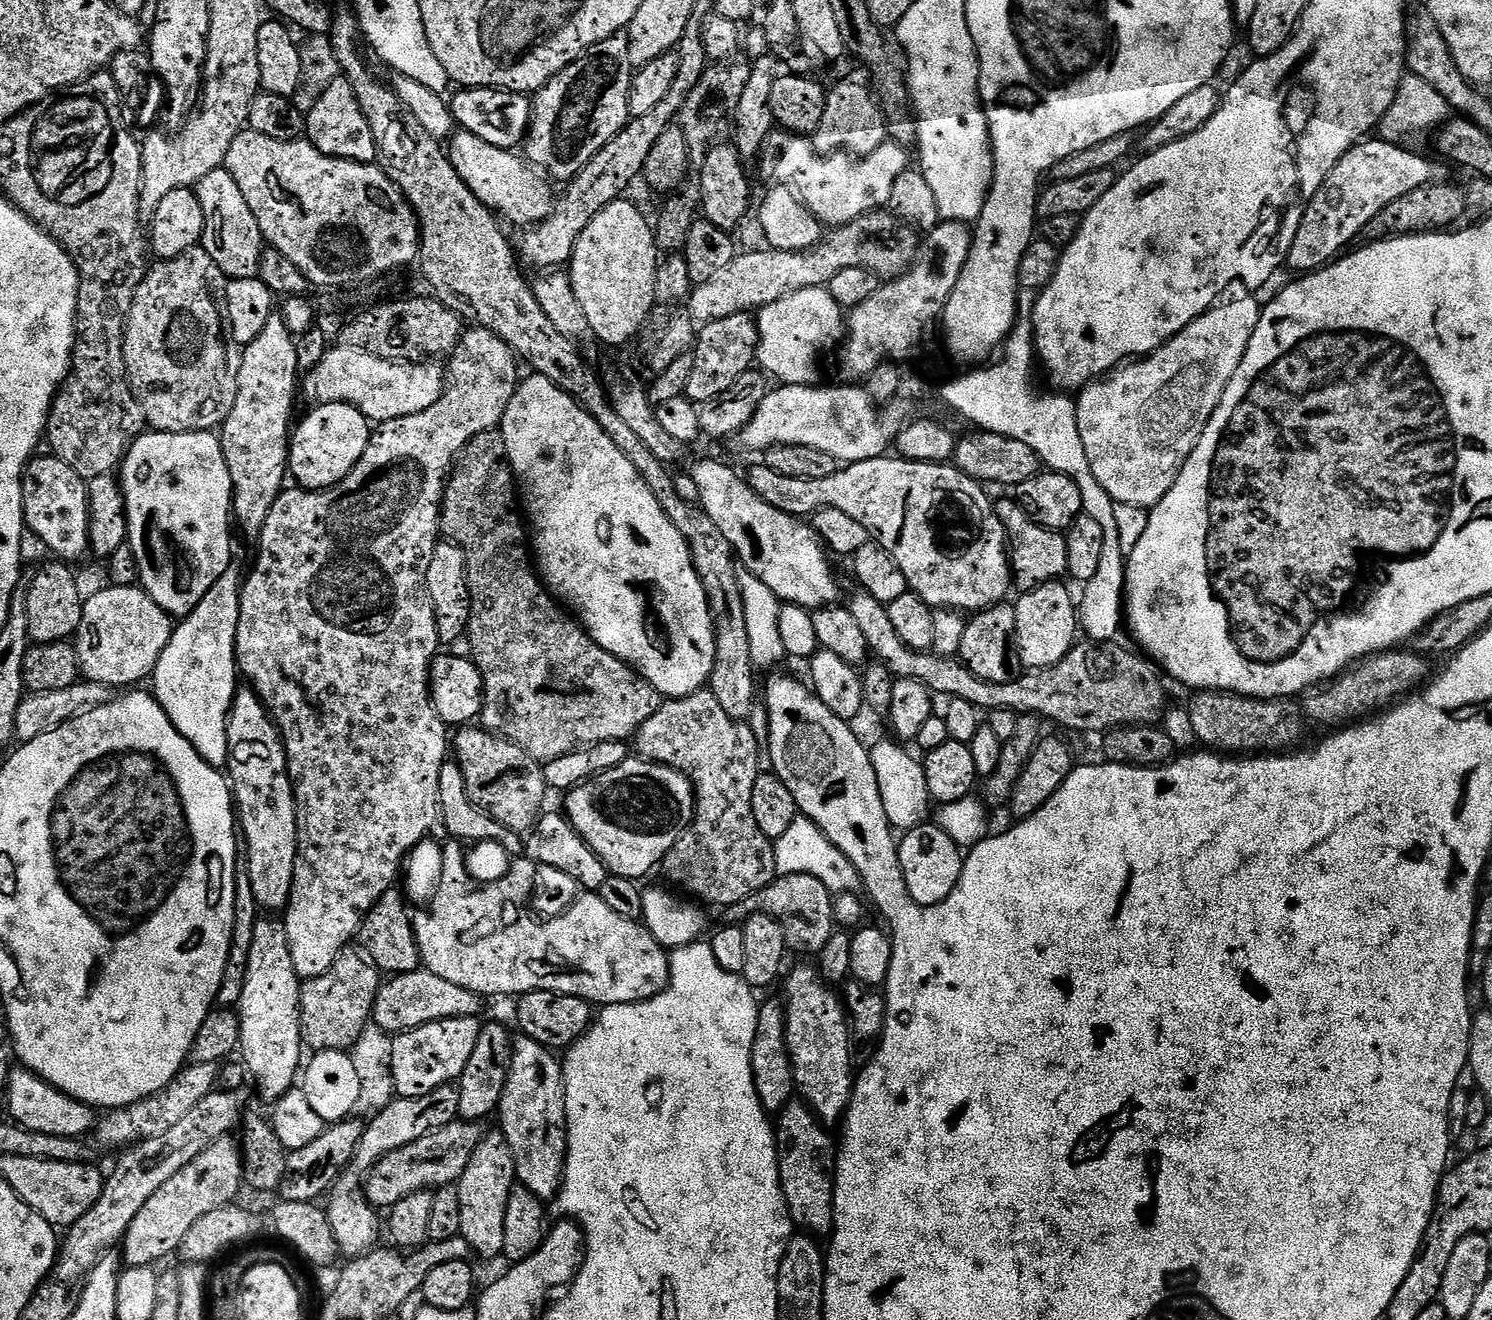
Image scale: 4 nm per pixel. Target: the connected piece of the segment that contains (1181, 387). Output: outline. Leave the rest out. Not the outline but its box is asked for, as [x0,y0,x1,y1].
[1075,295,1262,510]

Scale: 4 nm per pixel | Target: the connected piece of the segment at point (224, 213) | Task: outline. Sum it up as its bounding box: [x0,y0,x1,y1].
[194,168,266,280]

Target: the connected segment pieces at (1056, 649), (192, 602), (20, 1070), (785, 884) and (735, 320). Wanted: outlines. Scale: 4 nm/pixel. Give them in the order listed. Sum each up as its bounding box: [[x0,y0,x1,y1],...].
[[1014,578,1078,670],[118,430,233,616],[7,1066,98,1138],[726,872,834,954],[684,312,759,406]]

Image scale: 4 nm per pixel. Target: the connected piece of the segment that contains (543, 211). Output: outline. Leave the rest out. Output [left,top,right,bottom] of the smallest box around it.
[446,130,553,226]

